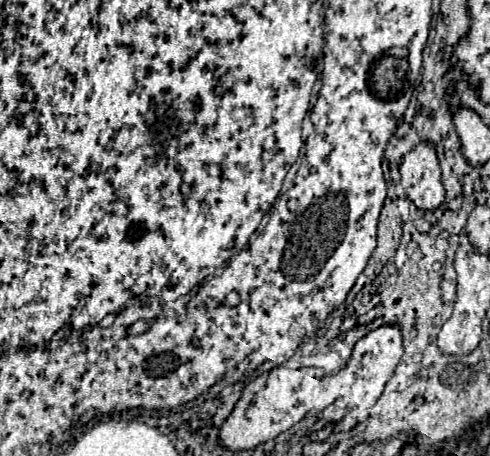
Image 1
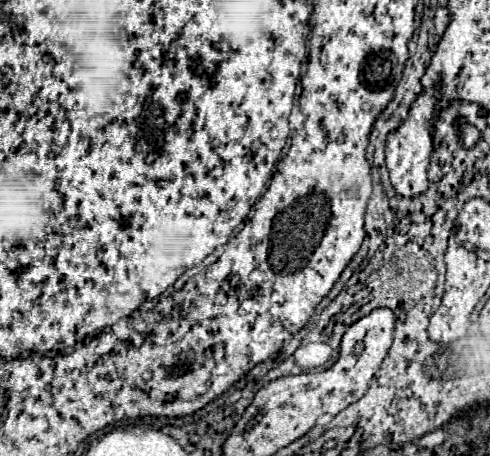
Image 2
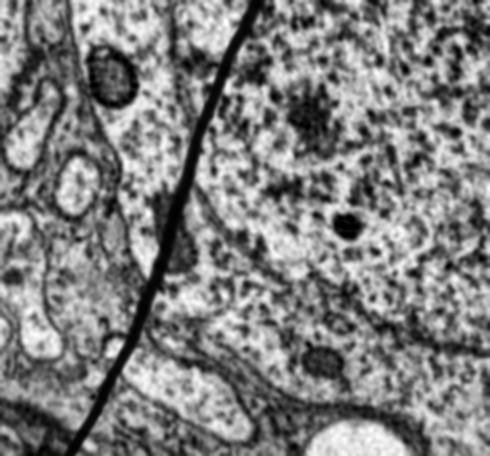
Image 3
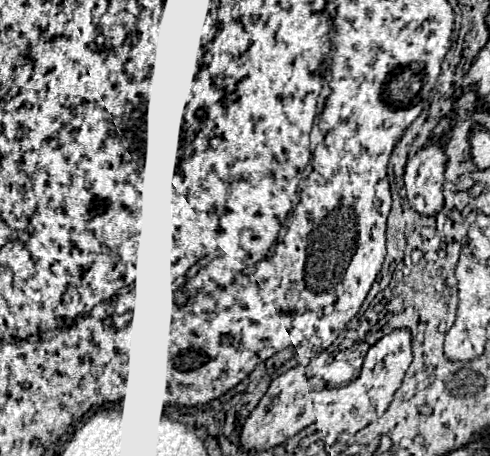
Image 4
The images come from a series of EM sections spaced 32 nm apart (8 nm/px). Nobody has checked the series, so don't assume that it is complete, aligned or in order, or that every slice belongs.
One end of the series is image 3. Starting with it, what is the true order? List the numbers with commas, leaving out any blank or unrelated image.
3, 1, 4, 2

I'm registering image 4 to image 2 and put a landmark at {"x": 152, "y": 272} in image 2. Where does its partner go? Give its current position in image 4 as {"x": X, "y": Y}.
{"x": 130, "y": 255}

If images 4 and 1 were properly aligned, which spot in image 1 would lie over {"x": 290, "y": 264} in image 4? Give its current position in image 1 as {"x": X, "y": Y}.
{"x": 267, "y": 252}

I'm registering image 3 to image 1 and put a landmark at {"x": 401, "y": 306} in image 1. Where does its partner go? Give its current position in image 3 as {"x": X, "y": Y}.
{"x": 101, "y": 311}

